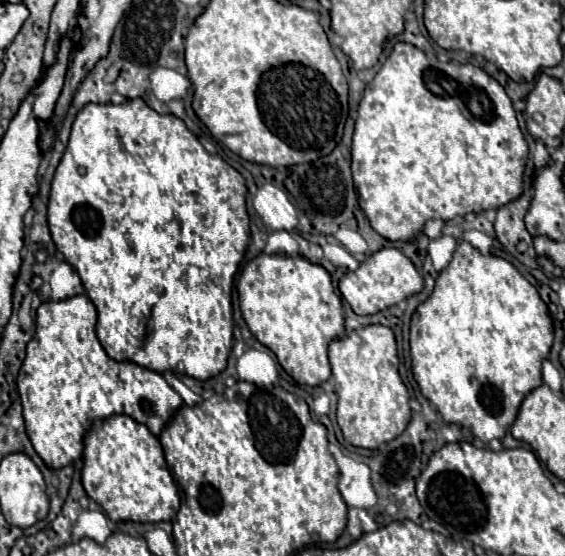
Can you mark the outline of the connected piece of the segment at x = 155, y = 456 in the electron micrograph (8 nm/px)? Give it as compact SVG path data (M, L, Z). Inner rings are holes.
M111 415L99 423L99 427L89 427L83 439L83 469L81 483L87 495L97 501L111 521L139 521L139 523L159 523L171 521L179 509L179 491L171 477L171 471L163 457L163 447L159 439L129 415Z

